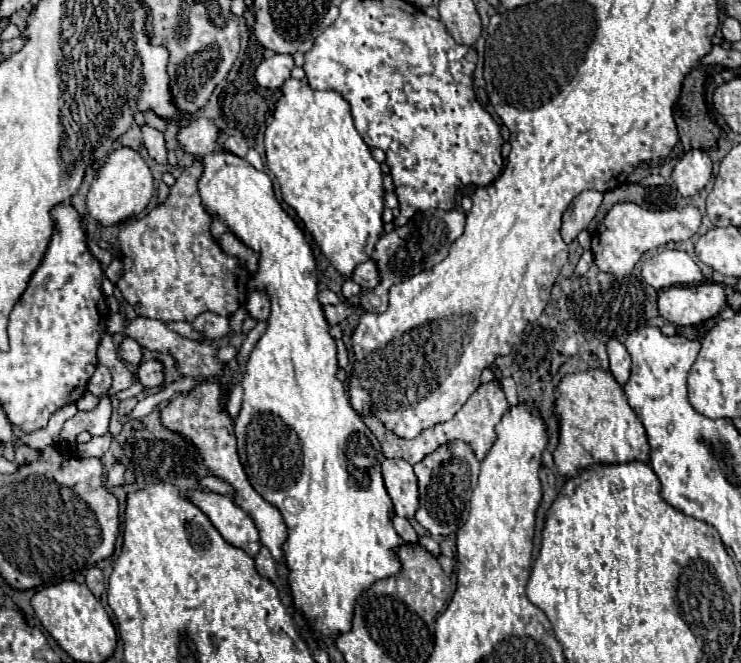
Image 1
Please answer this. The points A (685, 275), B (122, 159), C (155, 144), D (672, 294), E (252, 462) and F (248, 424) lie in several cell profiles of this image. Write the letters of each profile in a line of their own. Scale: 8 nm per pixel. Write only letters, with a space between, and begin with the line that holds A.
A
B
C
D
E F

